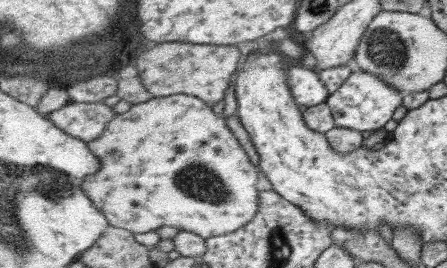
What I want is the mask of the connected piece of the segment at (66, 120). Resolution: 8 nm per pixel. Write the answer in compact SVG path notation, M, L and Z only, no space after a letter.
M71 102L58 111L48 114L60 129L81 140L94 141L102 136L116 111L104 103L80 104Z

